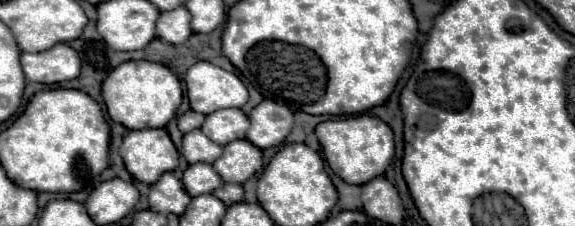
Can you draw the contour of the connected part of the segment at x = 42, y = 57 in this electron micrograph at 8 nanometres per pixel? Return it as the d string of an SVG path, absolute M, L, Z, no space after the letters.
M56 44L54 48L36 54L22 52L20 64L28 80L42 84L72 80L80 74L78 52L68 44Z

